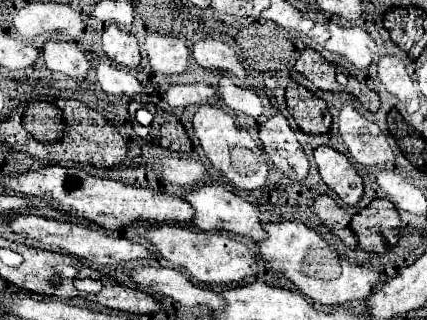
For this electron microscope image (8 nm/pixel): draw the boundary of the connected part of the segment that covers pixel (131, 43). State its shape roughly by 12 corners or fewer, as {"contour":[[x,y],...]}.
{"contour":[[108,26],[102,34],[104,54],[138,68],[140,48],[132,34]]}

